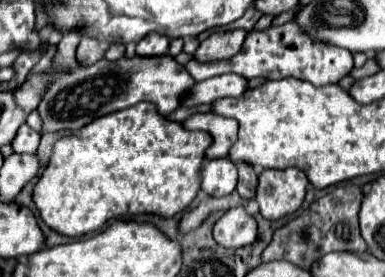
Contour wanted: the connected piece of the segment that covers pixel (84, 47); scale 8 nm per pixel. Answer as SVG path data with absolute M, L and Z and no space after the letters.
M85 38L77 46L77 60L85 62L87 66L91 66L97 60L103 58L103 54L105 54L107 48L109 48L107 42L101 42L101 40L95 40L95 38Z

